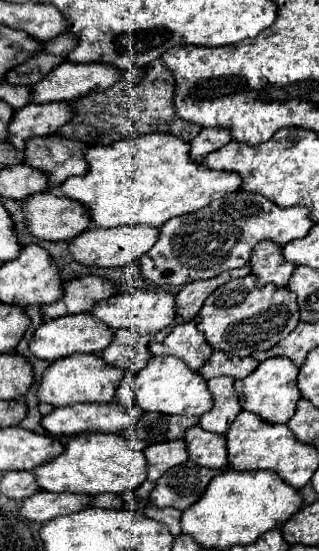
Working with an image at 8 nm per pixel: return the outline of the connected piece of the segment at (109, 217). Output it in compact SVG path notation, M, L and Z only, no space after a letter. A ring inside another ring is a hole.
M148 134L134 140L124 138L110 146L94 146L84 154L88 174L68 178L58 192L80 202L98 228L118 228L126 224L160 228L166 220L196 212L236 192L240 186L238 174L208 170L188 160L188 150L188 142L170 134Z

